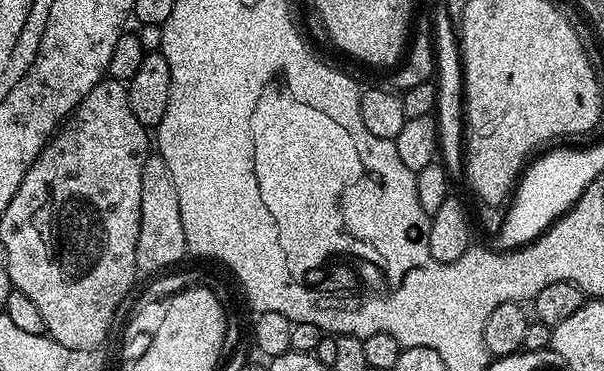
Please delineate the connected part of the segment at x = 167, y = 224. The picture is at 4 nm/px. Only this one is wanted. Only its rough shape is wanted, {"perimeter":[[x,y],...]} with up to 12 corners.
{"perimeter":[[149,154],[142,166],[136,247],[141,273],[185,259],[178,190],[170,166]]}

